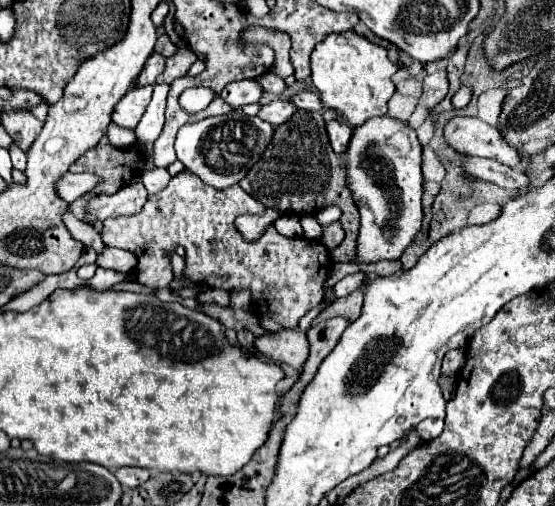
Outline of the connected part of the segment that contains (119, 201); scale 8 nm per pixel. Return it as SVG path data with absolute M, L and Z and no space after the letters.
M133 180L133 184L125 186L117 194L99 194L93 204L87 204L87 214L83 218L85 224L103 222L105 218L119 218L119 216L133 216L137 214L147 200L147 190L141 180Z

